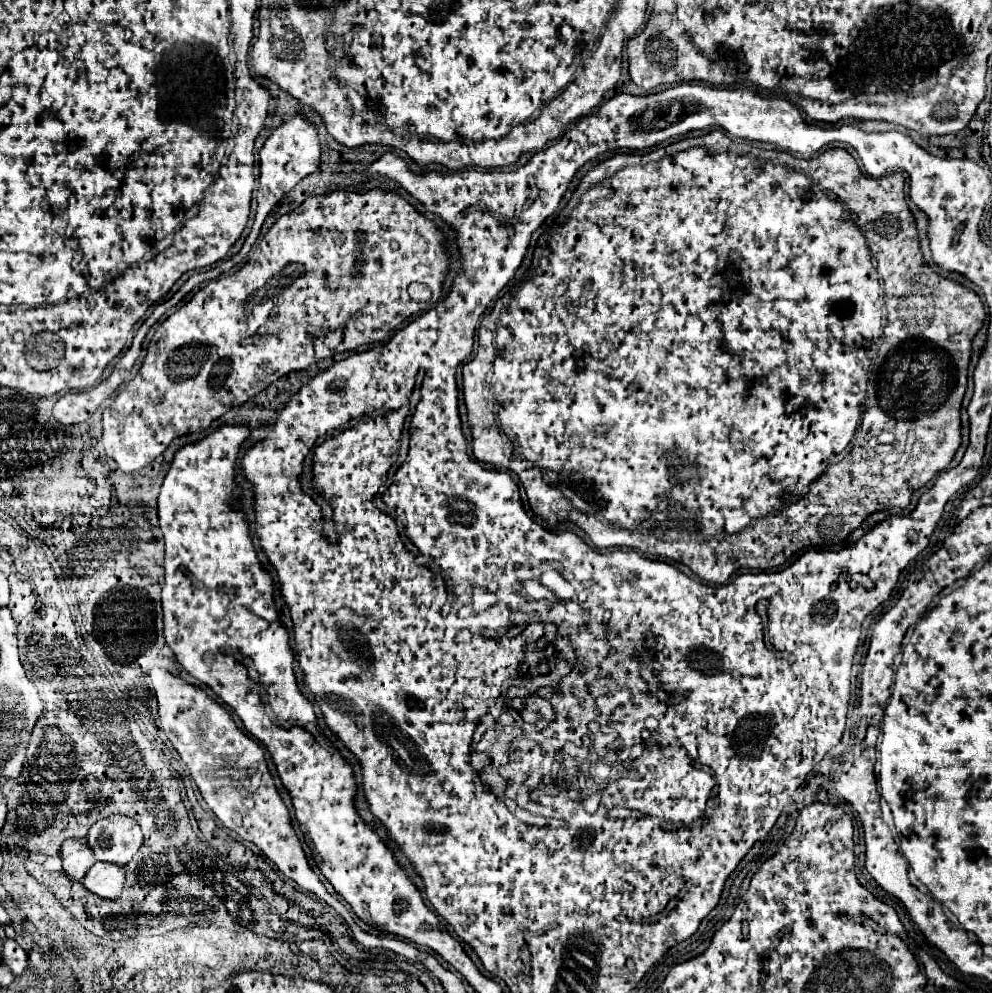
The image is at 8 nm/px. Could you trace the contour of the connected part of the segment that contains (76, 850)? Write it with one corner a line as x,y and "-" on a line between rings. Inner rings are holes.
67,839
61,845
59,853
61,853
61,859
63,859
63,871
73,881
83,879
87,869
95,863
93,851
87,845
83,845
81,841
75,841
75,839

